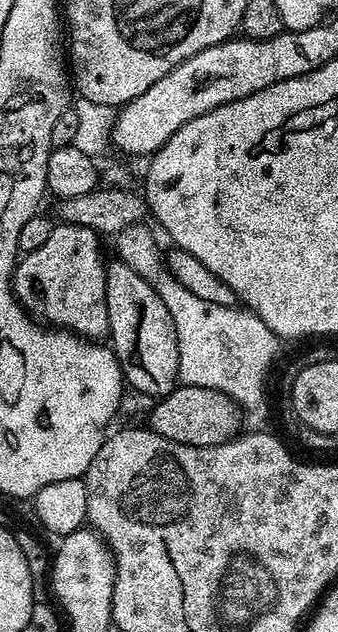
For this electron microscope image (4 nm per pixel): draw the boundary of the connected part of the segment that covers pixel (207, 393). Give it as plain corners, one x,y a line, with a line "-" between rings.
180,383
168,396
154,401
149,427
151,431
189,446
217,446
240,435
244,409
217,389

